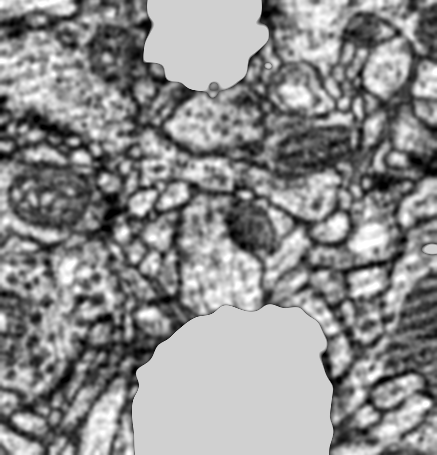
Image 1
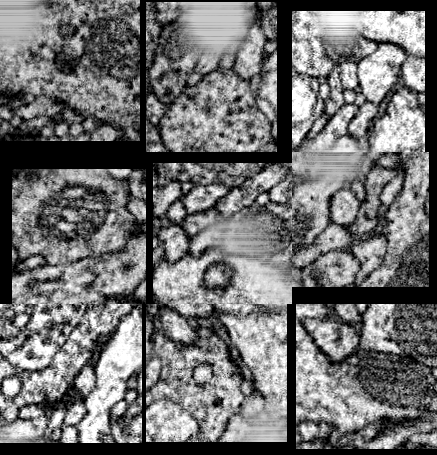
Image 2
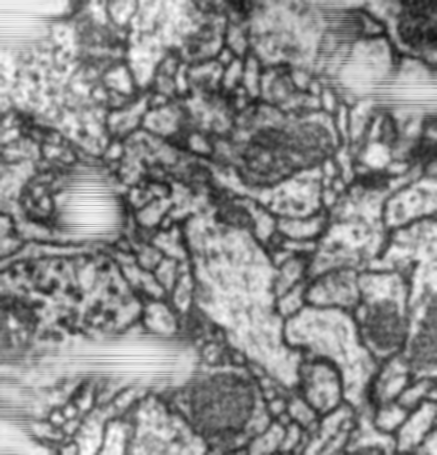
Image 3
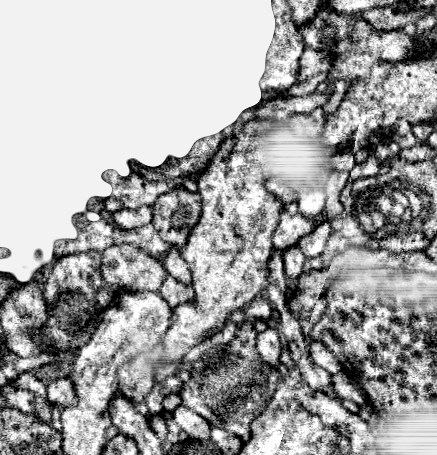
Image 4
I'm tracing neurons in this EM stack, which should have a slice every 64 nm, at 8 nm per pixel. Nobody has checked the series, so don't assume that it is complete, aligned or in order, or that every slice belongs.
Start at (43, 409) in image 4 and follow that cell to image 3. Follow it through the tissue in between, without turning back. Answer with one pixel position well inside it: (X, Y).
(410, 434)

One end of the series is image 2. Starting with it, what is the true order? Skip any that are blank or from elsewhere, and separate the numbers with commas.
2, 1, 3, 4

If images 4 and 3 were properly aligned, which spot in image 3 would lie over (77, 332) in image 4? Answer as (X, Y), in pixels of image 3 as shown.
(380, 350)

